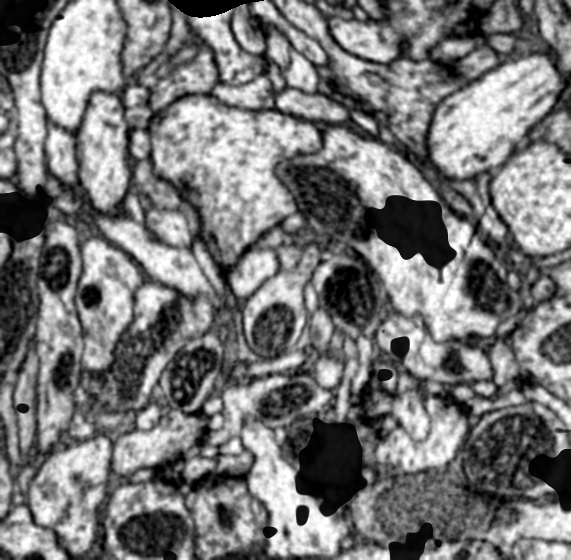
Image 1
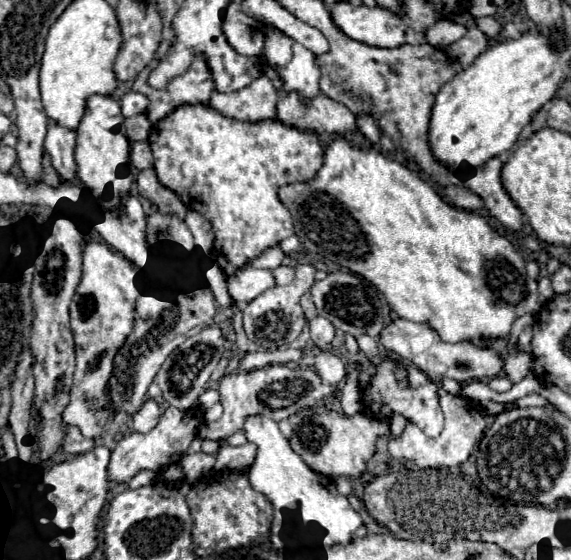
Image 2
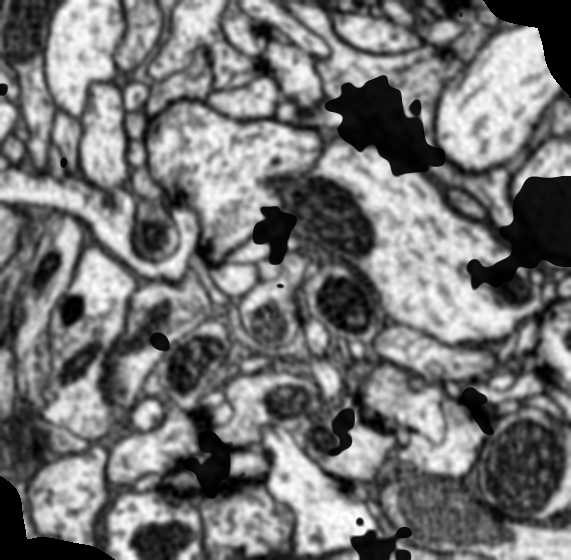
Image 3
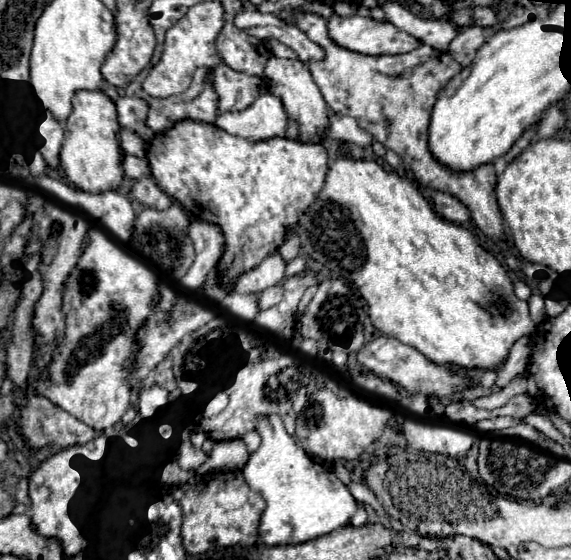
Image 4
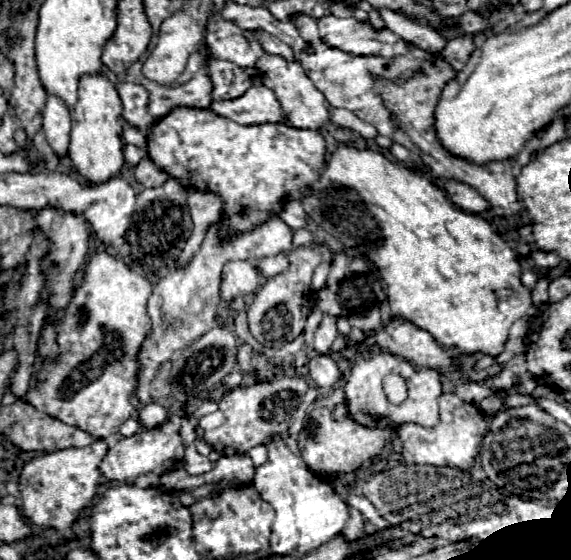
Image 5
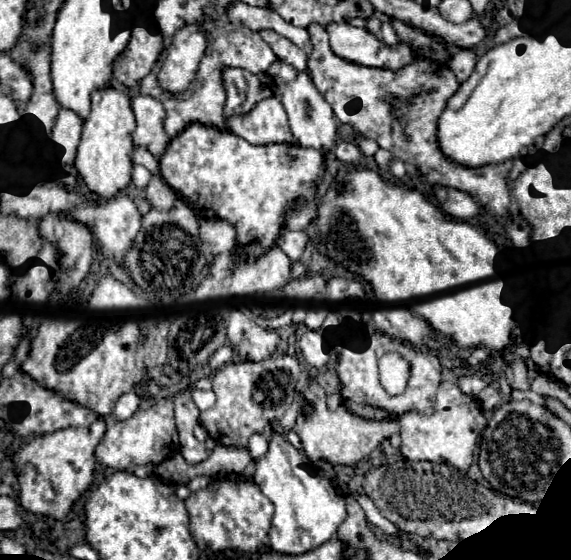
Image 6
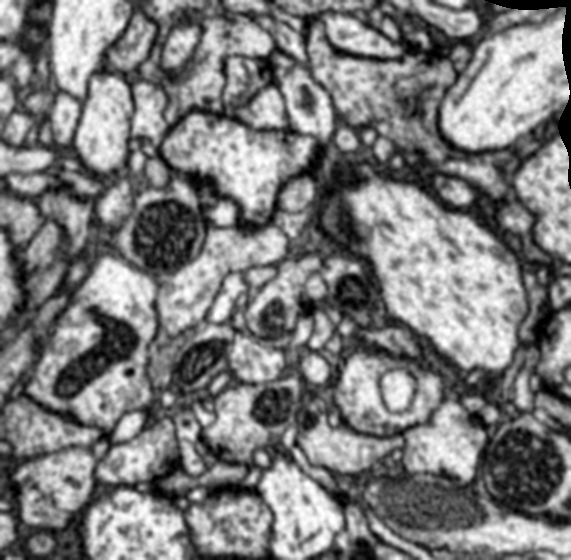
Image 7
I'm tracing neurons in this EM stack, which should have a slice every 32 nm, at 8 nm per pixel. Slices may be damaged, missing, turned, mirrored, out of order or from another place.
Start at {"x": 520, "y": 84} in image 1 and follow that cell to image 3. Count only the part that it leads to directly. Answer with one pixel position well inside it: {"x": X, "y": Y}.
{"x": 484, "y": 116}

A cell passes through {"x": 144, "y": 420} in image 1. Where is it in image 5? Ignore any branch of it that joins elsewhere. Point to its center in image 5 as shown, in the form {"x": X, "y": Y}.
{"x": 152, "y": 415}

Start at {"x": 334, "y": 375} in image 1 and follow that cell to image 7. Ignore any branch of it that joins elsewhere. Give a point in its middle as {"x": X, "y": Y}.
{"x": 316, "y": 369}

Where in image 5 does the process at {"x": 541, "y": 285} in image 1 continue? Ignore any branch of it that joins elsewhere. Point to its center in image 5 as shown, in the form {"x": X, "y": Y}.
{"x": 561, "y": 287}

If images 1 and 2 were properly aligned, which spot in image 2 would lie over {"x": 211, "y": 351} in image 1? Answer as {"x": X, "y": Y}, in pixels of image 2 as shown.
{"x": 208, "y": 344}

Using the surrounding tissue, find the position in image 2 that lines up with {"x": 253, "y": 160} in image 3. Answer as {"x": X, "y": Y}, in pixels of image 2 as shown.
{"x": 266, "y": 168}

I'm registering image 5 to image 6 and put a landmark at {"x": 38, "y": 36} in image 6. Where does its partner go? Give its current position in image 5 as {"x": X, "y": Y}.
{"x": 22, "y": 18}

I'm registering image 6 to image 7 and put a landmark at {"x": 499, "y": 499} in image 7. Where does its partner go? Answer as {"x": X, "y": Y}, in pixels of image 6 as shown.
{"x": 498, "y": 488}

